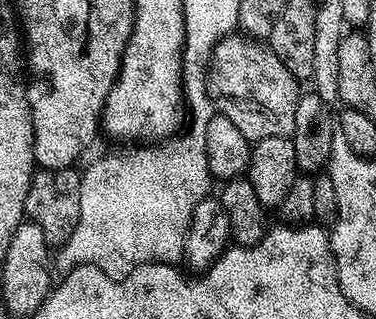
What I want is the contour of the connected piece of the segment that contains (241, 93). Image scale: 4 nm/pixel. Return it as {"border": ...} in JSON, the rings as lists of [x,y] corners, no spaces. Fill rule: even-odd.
{"border":[[[234,32],[215,48],[207,67],[209,98],[216,113],[227,116],[250,143],[275,136],[292,127],[299,80],[283,68],[279,56],[268,45]]]}

